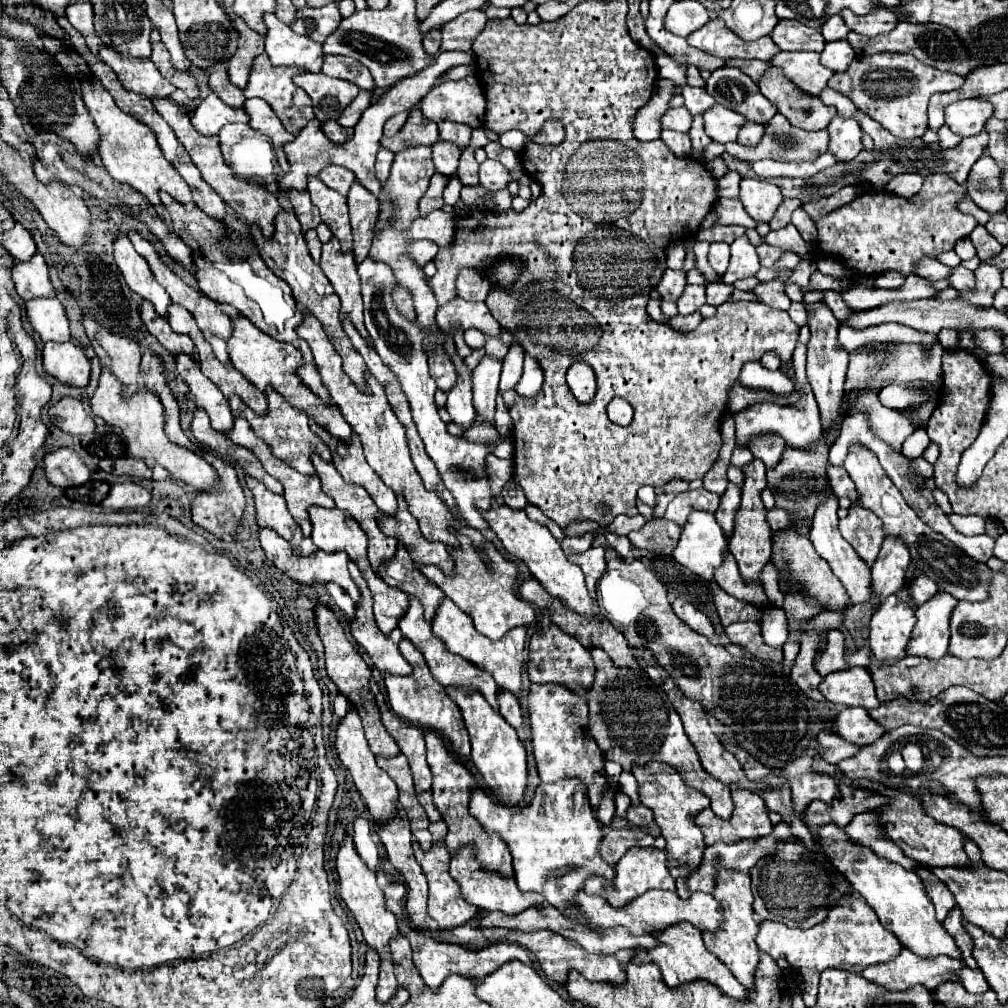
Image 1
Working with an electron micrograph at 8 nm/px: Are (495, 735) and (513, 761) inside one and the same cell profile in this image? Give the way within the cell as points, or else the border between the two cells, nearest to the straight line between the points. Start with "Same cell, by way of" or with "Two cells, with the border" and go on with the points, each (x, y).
Same cell, by way of (497, 753)

